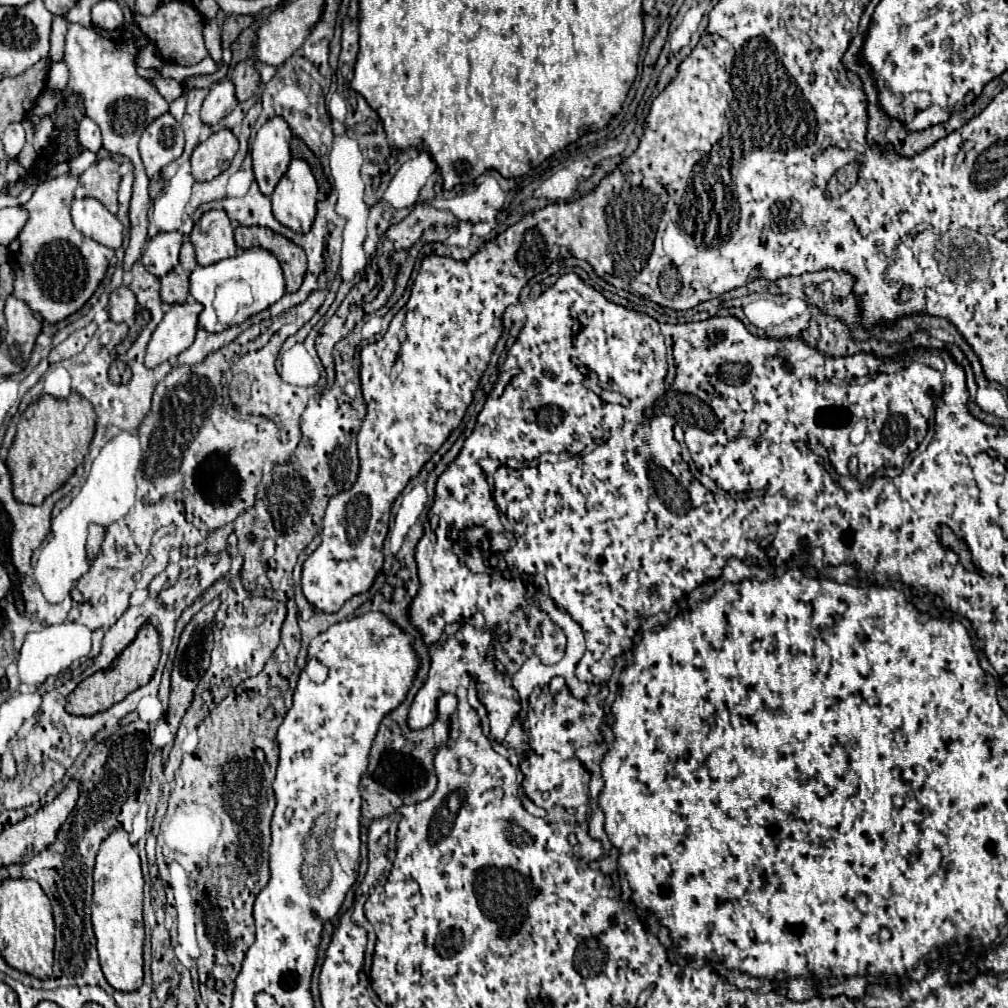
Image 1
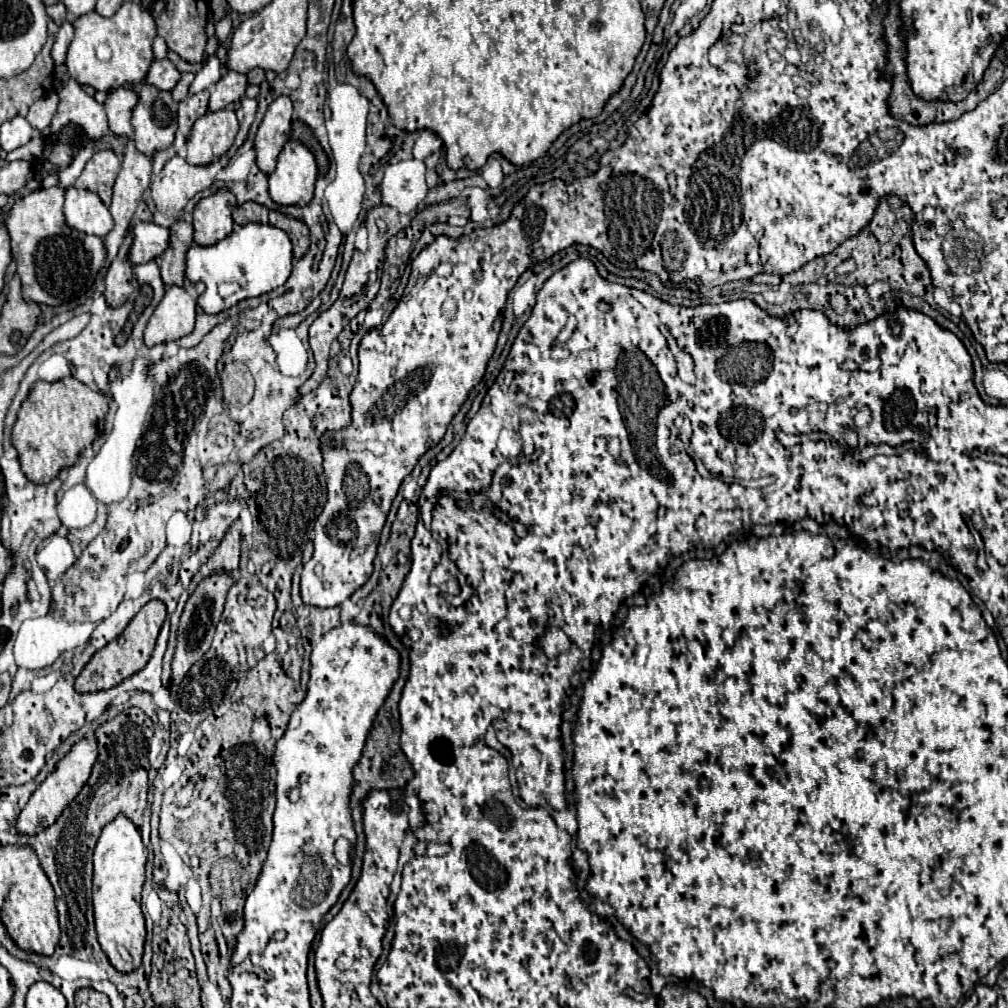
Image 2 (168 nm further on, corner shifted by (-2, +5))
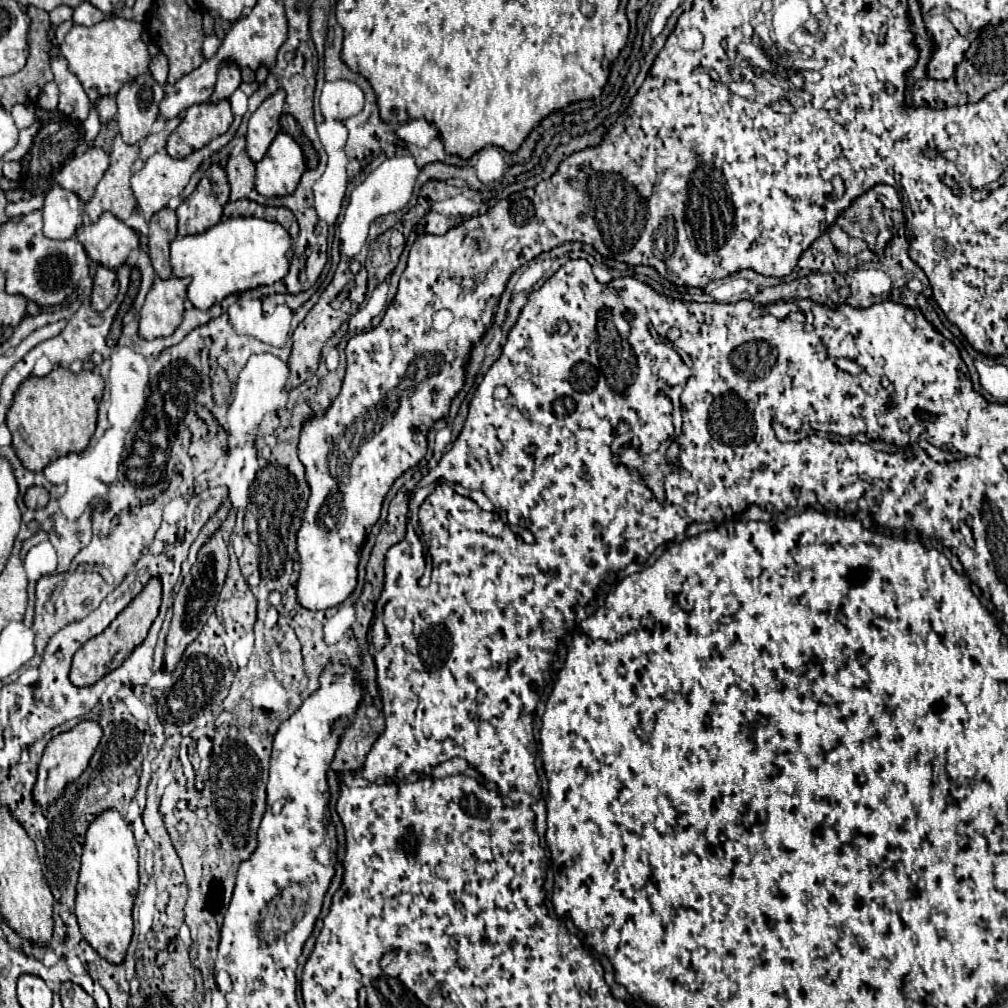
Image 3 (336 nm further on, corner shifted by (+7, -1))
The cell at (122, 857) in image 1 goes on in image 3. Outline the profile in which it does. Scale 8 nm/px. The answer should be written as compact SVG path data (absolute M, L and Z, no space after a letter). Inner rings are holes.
M105 810L101 816L97 816L89 826L83 844L75 914L83 938L111 964L123 962L133 936L131 908L139 884L137 860L139 852L133 830L121 818L121 814L117 810ZM109 944L113 944L113 950L109 950Z

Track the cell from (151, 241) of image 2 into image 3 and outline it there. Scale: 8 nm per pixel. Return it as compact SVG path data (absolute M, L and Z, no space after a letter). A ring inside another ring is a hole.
M103 214L95 224L83 224L77 238L93 262L101 262L111 270L123 266L129 254L141 248L139 234L111 214Z

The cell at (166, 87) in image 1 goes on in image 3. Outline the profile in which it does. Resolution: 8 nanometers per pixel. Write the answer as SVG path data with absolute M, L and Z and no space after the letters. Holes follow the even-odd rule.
M163 54L155 56L149 66L149 72L159 84L167 84L167 58Z

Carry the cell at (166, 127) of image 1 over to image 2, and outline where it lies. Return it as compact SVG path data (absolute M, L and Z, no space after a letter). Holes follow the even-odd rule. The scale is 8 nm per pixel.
M144 84L138 92L138 104L132 112L136 148L148 156L168 148L176 134L176 108L170 92Z

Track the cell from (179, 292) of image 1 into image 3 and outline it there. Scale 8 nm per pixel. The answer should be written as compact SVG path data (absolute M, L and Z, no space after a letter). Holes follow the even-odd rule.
M169 208L159 210L149 220L149 258L155 274L161 280L171 278L169 246L177 238L177 214Z

